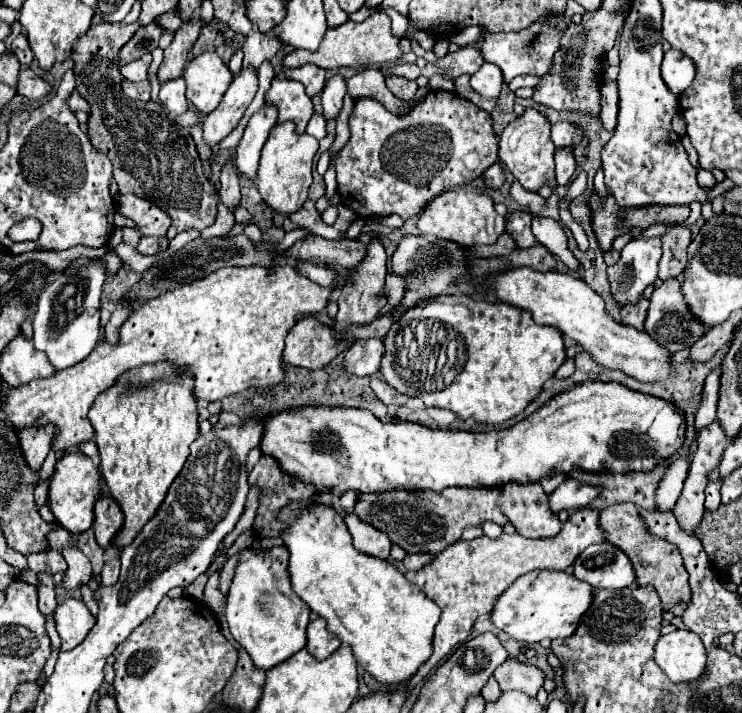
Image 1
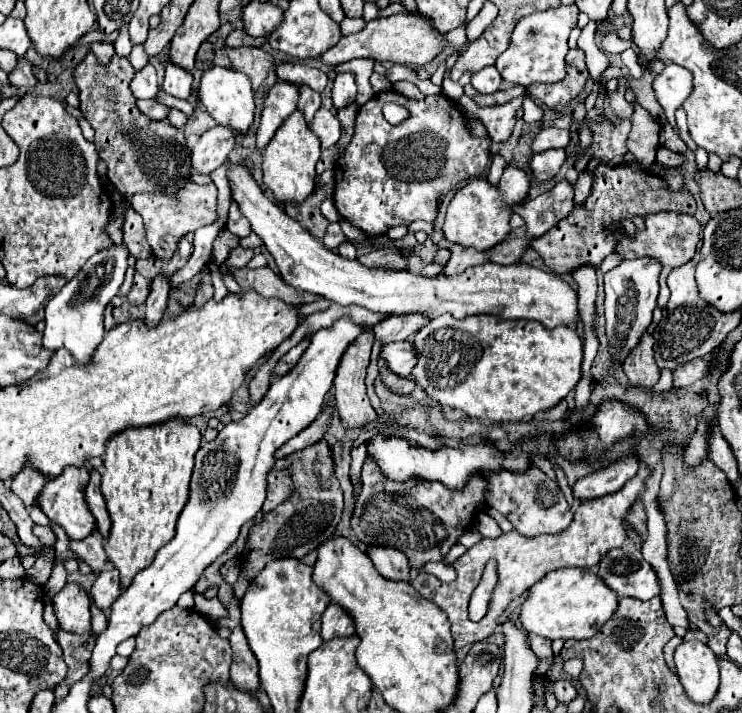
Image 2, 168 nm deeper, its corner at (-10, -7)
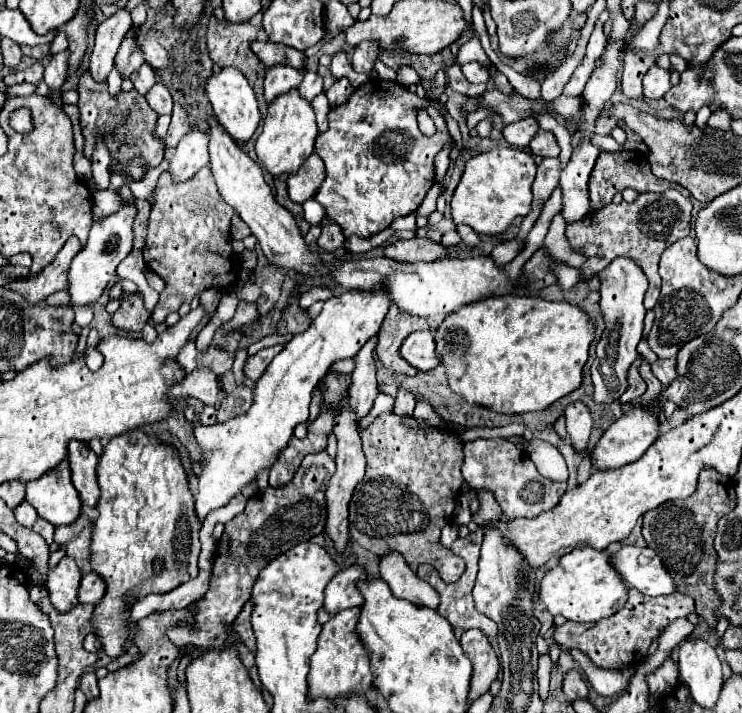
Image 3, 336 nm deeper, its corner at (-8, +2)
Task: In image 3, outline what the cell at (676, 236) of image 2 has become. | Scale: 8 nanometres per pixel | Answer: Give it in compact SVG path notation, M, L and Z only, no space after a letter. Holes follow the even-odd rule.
M669 190L663 194L651 194L651 192L639 194L639 198L633 204L627 202L621 202L619 206L609 204L599 212L589 212L583 220L571 222L567 226L567 240L573 250L579 250L585 256L589 256L587 264L581 268L585 280L601 272L617 256L635 258L639 266L645 268L645 274L649 278L645 308L651 310L661 290L661 276L657 272L659 258L663 250L667 250L671 244L675 244L681 238L687 238L689 230L691 230L691 200L677 190Z

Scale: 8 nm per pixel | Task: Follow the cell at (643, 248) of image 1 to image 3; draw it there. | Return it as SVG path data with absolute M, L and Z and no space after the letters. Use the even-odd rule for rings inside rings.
M619 256L615 258L607 268L603 268L599 274L595 274L601 282L599 294L599 306L605 322L605 330L601 334L601 340L597 344L597 358L591 366L591 378L593 378L593 398L595 402L613 402L617 400L625 388L627 388L627 368L637 358L637 344L643 336L643 318L645 318L645 290L649 288L649 280L645 272L639 268L639 264L633 258Z

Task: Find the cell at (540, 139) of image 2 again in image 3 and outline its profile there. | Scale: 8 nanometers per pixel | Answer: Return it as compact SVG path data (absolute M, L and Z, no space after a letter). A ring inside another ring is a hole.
M525 118L517 124L509 124L505 130L503 130L503 136L505 140L515 146L515 148L527 148L529 142L533 140L533 136L539 132L539 124L535 118Z

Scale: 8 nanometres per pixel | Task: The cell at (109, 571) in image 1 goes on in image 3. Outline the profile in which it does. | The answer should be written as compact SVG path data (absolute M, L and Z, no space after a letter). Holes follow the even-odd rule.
M97 572L85 574L81 580L81 588L79 588L79 602L97 604L97 602L101 602L103 594L105 594L105 580L101 576L97 576Z

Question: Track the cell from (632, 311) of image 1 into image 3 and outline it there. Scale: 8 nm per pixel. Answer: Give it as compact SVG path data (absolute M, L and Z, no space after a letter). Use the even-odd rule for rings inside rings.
M639 354L637 360L631 364L631 368L629 368L629 372L627 372L627 382L629 382L629 386L627 386L625 394L621 396L621 402L633 402L633 400L637 400L637 398L647 390L647 384L645 384L645 380L643 380L641 374L639 374L641 362L643 362L643 358L641 358L641 354Z

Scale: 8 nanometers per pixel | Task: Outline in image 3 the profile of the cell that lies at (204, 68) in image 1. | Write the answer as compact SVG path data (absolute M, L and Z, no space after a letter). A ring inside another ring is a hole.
M229 66L229 68L221 68L217 74L213 72L205 82L205 96L211 102L215 118L219 120L219 124L227 130L227 134L235 142L247 142L253 136L261 116L257 110L257 100L255 100L253 88L247 82L247 78L241 74L241 70Z

